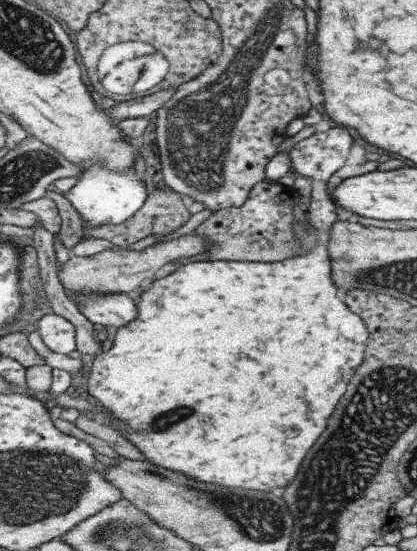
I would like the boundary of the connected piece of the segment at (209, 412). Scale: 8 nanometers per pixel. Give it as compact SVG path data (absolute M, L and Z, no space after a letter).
M335 126L297 141L287 153L292 174L301 174L312 180L310 202L306 211L309 225L316 230L315 245L311 250L302 256L277 261L277 263L203 261L181 265L179 269L157 278L148 288L141 291L137 302L139 317L131 321L129 325L119 327L114 341L107 345L107 350L93 359L93 365L90 366L91 369L89 368L87 393L97 398L101 406L105 406L105 410L109 410L117 420L121 420L121 429L117 431L126 439L131 440L131 443L143 453L145 459L155 462L162 468L183 472L205 483L209 481L209 484L269 492L271 487L283 487L295 477L297 467L303 461L303 457L309 457L307 449L311 445L317 445L317 441L321 441L323 429L329 429L329 421L331 421L329 415L333 413L339 397L343 395L345 385L349 383L351 375L355 373L355 367L363 361L368 337L361 318L351 313L343 305L343 301L337 299L337 287L331 283L332 262L329 261L328 256L329 231L331 231L331 225L337 220L337 214L335 214L335 204L327 197L326 182L339 167L343 166L352 143L353 140L347 130Z

